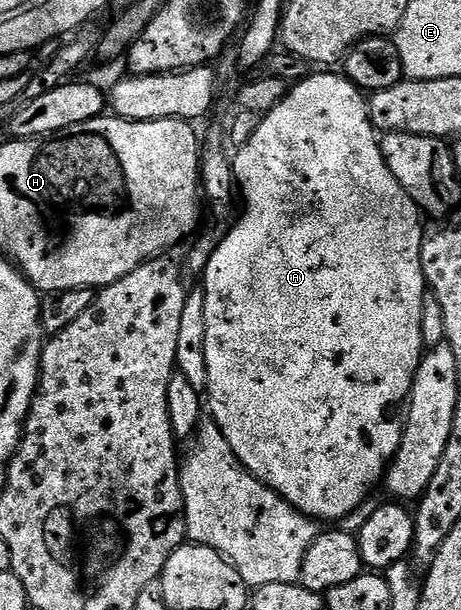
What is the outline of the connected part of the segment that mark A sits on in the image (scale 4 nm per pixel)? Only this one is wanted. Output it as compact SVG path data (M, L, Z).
M314 71L310 77L291 84L286 98L280 103L276 103L276 107L272 107L272 111L264 114L259 120L252 139L248 139L248 143L244 143L235 152L238 154L233 154L232 164L236 189L240 194L241 204L242 201L246 204L246 210L243 213L241 210L240 216L230 229L230 233L222 240L220 247L216 247L216 251L212 255L204 274L204 280L206 280L206 286L204 286L206 294L204 299L204 327L206 328L204 359L208 363L208 383L204 390L204 401L208 406L209 416L218 424L220 431L224 431L224 439L228 439L228 447L232 447L236 459L240 459L240 463L252 476L260 479L272 491L276 491L292 508L300 510L304 516L315 518L319 522L330 521L326 523L341 522L343 517L348 516L352 511L356 511L356 507L360 507L362 502L373 494L370 492L377 485L379 488L383 484L386 470L389 469L390 462L393 461L396 451L400 447L404 428L403 406L407 404L410 388L414 385L414 376L418 370L419 363L422 362L424 352L422 332L420 331L420 315L422 314L422 300L428 296L426 276L422 273L424 214L418 208L418 204L408 195L408 191L404 191L404 187L400 187L400 183L396 183L396 175L392 175L392 171L384 159L380 134L374 128L374 124L370 122L370 107L367 94L363 90L356 88L341 72L334 72L338 71Z

